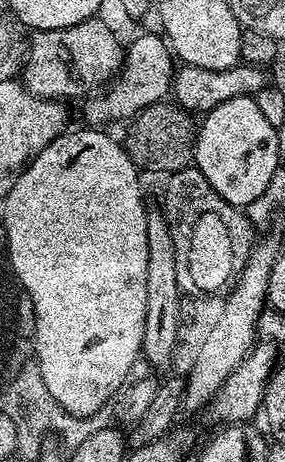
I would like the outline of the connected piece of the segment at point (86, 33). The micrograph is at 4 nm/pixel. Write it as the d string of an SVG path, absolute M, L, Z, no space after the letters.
M92 16L86 21L76 23L72 27L39 29L29 34L20 70L20 80L28 92L37 97L51 99L67 99L66 97L78 96L81 98L91 91L101 90L117 74L122 67L124 56L123 42L118 42L117 35L104 22L98 20L97 16Z

